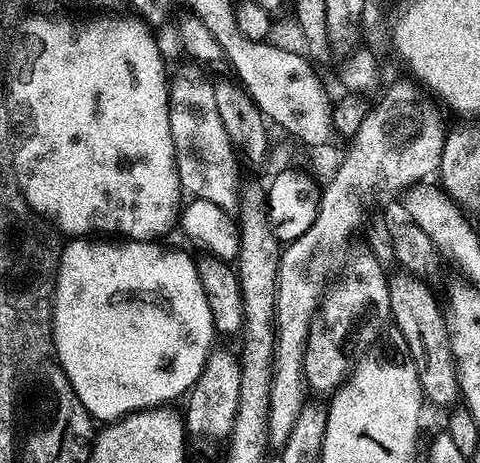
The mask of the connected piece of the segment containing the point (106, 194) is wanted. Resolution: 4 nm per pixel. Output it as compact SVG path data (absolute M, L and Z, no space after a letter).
M138 17L119 18L116 22L103 22L99 26L99 35L91 34L76 41L74 35L66 28L46 26L40 31L42 42L39 52L39 68L31 71L18 98L28 103L34 116L34 137L29 146L23 150L23 186L26 187L26 195L38 206L38 211L44 211L48 215L55 215L55 220L60 231L67 236L118 236L123 240L132 242L154 242L162 239L162 234L167 234L177 226L177 215L181 210L181 187L179 173L175 163L175 149L171 139L171 103L169 101L169 78L163 75L163 54L151 35L152 29L146 22Z

